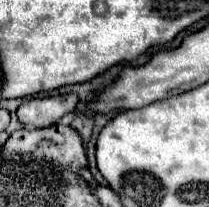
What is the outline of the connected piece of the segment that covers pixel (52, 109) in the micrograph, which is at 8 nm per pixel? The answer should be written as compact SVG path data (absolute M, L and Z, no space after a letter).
M64 94L64 96L52 96L52 98L34 98L30 102L24 102L18 108L18 120L26 128L48 128L62 120L62 116L76 110L78 96L76 94Z

